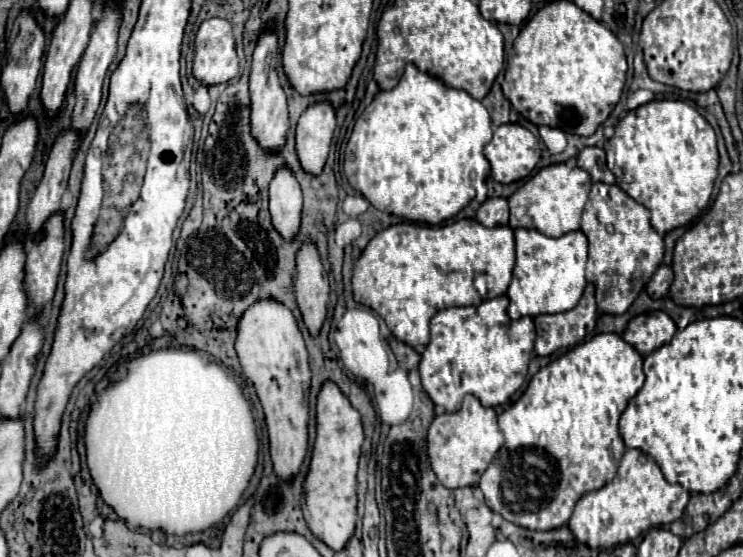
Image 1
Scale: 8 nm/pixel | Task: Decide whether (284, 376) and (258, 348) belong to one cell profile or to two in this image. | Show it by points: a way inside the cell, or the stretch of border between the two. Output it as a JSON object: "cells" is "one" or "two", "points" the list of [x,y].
{"cells":"one","points":[[260,355]]}

